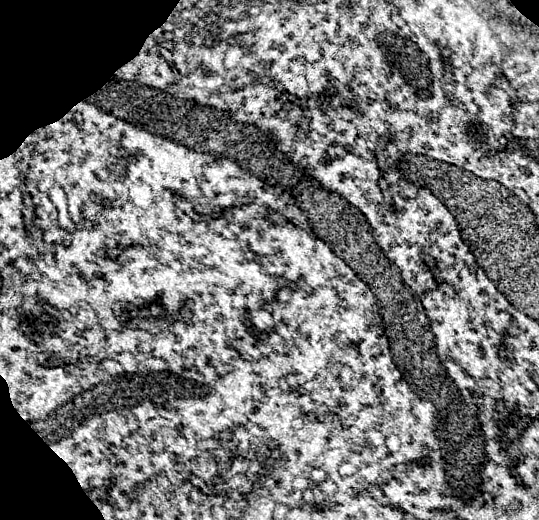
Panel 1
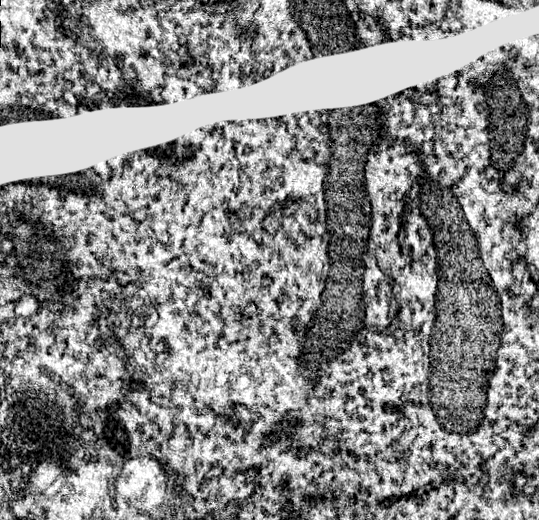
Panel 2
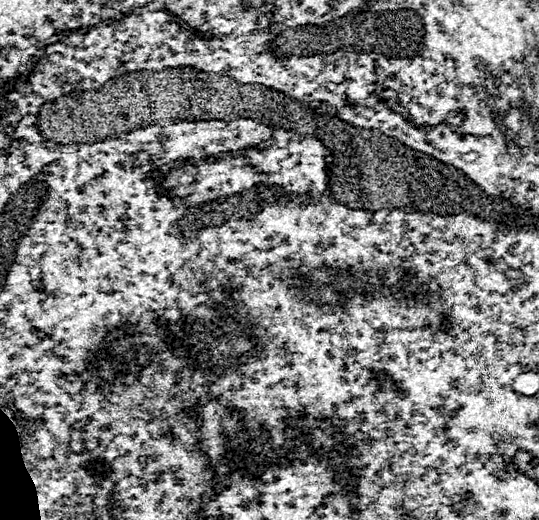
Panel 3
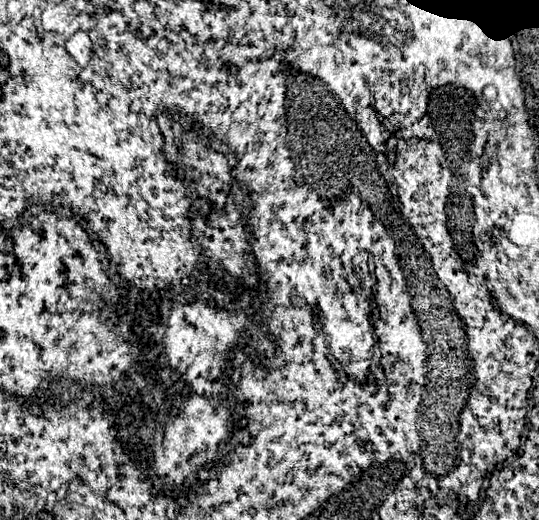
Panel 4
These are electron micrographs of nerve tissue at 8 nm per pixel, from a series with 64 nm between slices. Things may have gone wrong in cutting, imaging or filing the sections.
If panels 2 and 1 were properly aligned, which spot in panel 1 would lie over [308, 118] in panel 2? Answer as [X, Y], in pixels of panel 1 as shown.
[242, 196]

